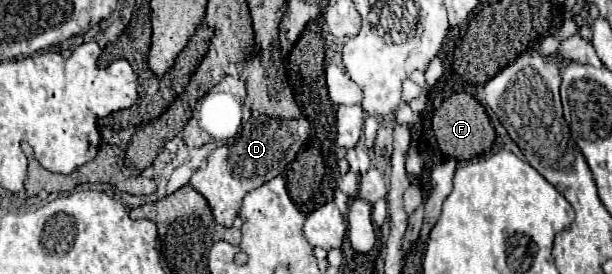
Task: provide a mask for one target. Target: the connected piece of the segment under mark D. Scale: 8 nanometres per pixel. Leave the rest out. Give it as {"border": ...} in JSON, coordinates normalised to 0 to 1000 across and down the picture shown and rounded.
{"border":[[[428,420],[408,434],[395,456],[395,478],[382,507],[376,507],[369,529],[353,536],[343,558],[337,609],[317,624],[310,675],[340,734],[350,807],[366,828],[379,828],[399,712],[415,682],[425,682],[428,668],[441,661],[444,646],[464,631],[464,617],[480,588],[503,485],[507,456],[497,427],[471,442]]]}

